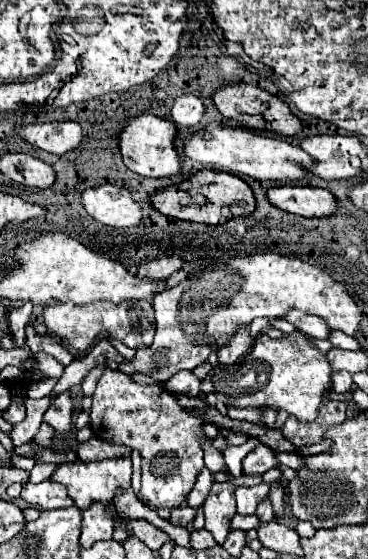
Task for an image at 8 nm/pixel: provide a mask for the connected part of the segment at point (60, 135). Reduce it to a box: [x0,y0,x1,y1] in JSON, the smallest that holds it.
[16,121,82,155]

